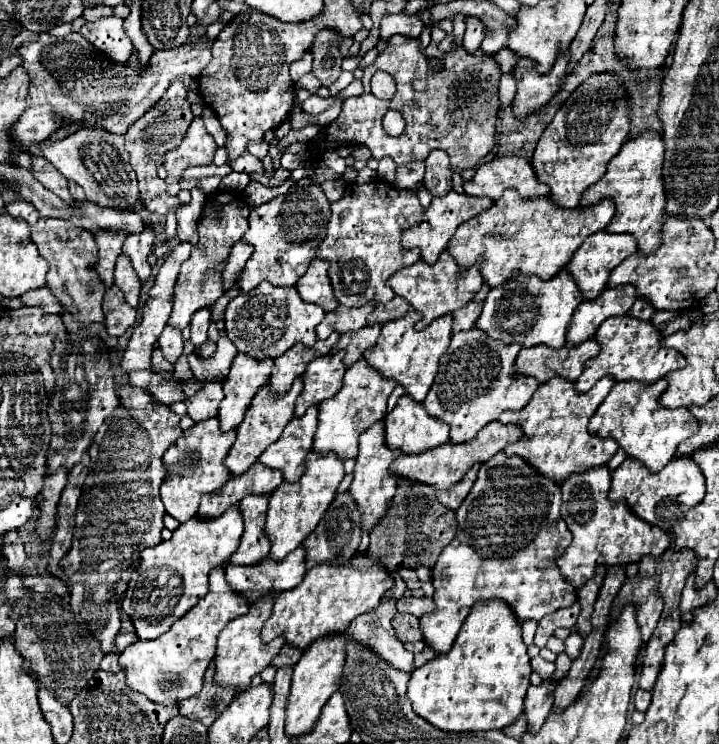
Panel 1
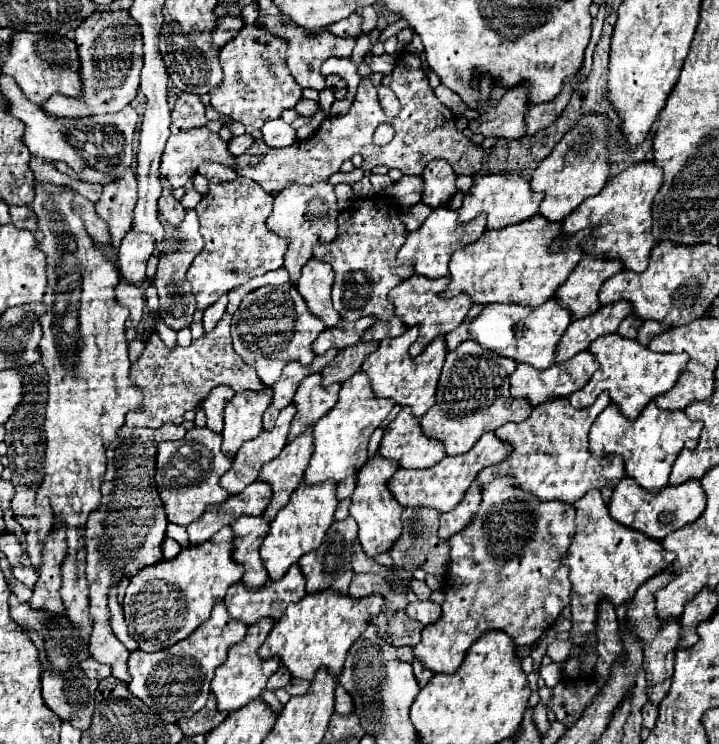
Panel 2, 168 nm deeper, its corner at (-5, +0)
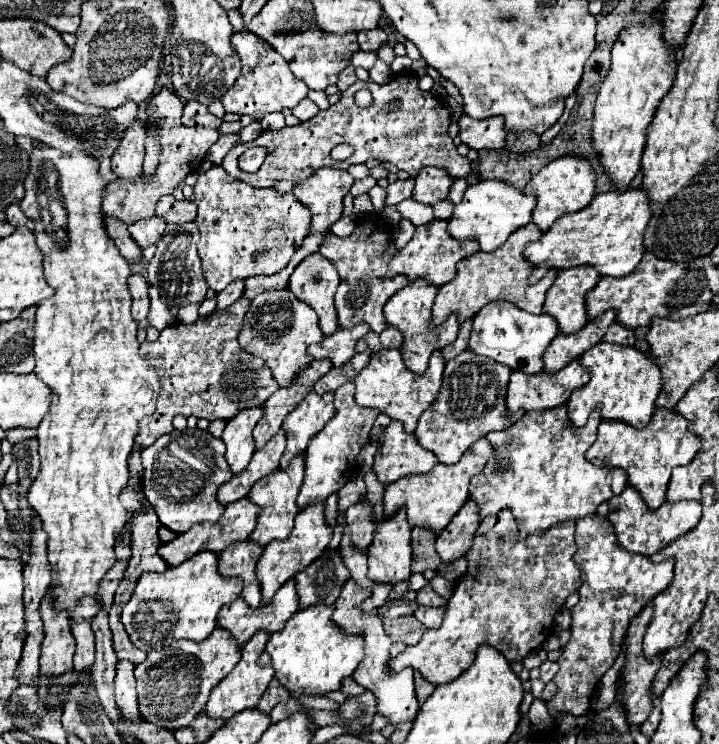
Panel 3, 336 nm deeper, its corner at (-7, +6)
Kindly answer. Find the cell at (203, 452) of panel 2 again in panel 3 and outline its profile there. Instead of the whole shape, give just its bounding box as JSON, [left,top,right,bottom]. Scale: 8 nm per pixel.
[143,429,233,533]

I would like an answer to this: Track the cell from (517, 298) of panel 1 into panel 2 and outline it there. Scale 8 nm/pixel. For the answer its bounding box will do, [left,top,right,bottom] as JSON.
[469,299,571,369]

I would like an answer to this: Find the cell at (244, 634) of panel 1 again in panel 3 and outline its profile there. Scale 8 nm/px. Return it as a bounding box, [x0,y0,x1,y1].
[205,629,275,721]

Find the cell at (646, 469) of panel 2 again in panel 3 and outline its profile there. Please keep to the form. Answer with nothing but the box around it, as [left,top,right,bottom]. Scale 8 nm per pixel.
[587,409,701,509]

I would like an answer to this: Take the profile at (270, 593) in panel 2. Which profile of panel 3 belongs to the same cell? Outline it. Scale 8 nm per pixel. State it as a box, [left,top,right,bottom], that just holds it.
[217,579,299,645]

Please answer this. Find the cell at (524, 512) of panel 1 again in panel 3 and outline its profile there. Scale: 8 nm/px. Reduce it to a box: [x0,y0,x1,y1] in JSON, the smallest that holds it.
[389,509,581,685]

